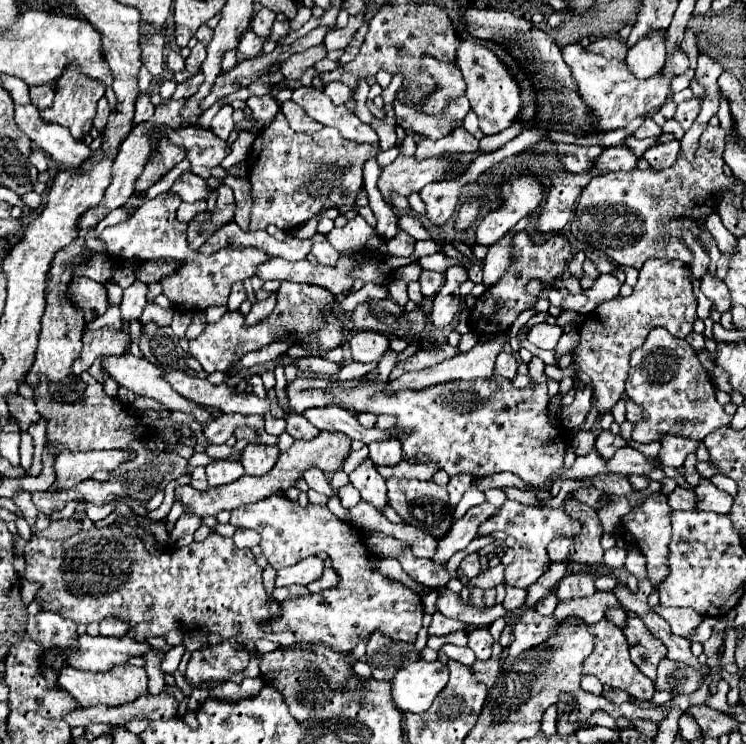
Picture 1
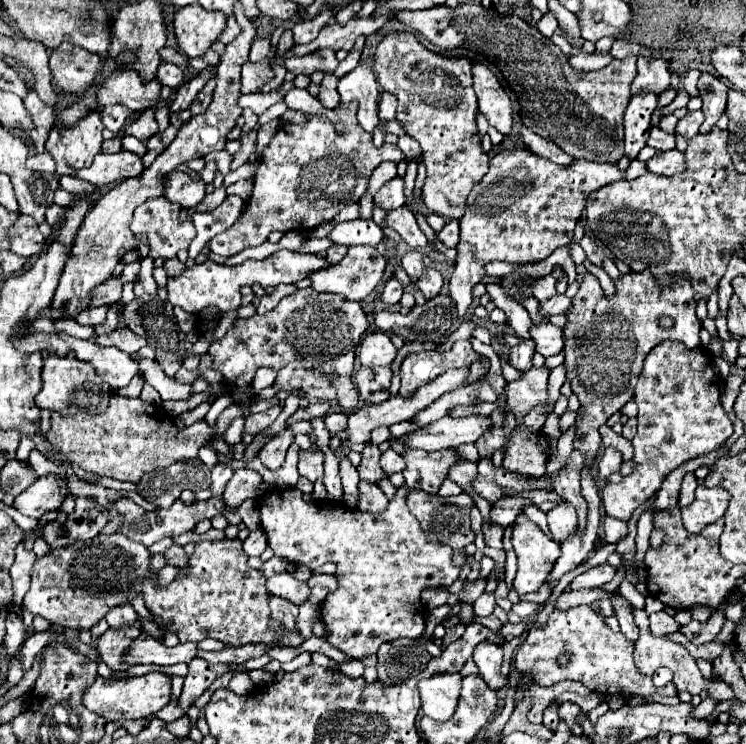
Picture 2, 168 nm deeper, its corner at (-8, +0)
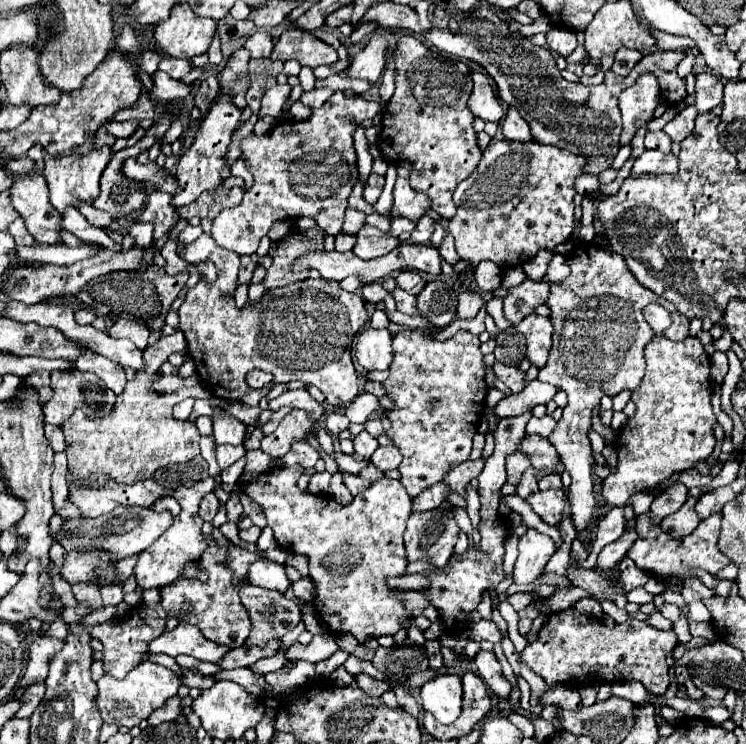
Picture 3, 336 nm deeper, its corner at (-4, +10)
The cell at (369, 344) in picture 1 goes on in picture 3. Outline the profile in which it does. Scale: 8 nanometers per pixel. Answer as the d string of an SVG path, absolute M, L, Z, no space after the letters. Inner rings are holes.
M363 328L355 340L355 358L365 370L387 370L393 360L391 332Z

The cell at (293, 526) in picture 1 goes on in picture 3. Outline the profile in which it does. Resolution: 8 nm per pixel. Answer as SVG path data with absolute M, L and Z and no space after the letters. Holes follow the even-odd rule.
M283 466L273 472L265 472L245 484L243 492L257 502L267 518L267 526L273 530L275 540L281 548L287 548L309 558L309 576L317 586L317 598L313 600L317 614L333 632L351 632L359 642L365 642L367 636L395 634L401 630L401 622L409 618L409 612L403 606L403 590L391 588L387 576L405 576L407 570L407 552L403 546L405 520L411 512L411 496L405 492L401 480L381 478L373 482L365 492L353 498L351 504L343 506L327 494L303 492L295 484L295 472L303 472L297 466Z

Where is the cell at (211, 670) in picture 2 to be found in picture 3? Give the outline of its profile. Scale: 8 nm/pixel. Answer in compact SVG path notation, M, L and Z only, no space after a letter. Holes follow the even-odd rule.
M279 638L269 642L265 648L249 648L249 646L239 646L239 648L231 648L227 652L227 656L223 656L217 666L219 668L247 668L251 664L255 664L257 660L265 658L265 656L275 656L279 650Z

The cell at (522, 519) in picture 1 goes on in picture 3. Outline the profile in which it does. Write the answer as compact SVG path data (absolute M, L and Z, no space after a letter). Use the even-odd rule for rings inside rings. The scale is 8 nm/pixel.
M529 528L519 538L519 558L515 562L515 572L513 572L515 584L521 584L521 586L533 584L543 574L543 568L553 554L555 554L553 540Z

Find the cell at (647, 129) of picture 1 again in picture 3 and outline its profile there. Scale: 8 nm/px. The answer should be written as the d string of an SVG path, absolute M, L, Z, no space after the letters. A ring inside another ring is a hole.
M659 130L659 132L647 132L647 136L645 136L645 148L657 148L661 152L669 152L671 144L673 142L669 140L669 136L663 130Z

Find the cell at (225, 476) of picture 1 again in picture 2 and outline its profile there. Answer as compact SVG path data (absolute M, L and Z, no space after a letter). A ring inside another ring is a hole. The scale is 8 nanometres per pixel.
M243 468L243 470L235 470L233 478L229 480L225 492L223 492L223 500L225 500L225 506L229 508L237 508L241 506L245 500L249 498L255 498L259 486L261 486L263 478L259 472L255 470L249 470L249 468Z

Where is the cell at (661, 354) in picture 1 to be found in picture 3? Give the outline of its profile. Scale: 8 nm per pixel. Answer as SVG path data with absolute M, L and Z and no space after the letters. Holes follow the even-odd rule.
M659 334L645 348L645 362L647 362L647 372L639 388L633 390L633 398L631 398L637 406L635 416L629 418L627 424L619 430L619 442L617 442L619 466L615 474L609 474L601 482L601 496L611 508L625 506L633 494L655 488L659 482L669 478L675 470L683 472L693 468L695 462L705 460L715 448L713 426L717 424L717 418L711 408L711 392L713 392L713 384L709 380L711 360L703 350L699 338L689 336L685 342L673 342Z

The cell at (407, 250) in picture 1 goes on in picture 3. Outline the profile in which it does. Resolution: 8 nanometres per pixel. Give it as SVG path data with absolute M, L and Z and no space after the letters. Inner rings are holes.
M405 270L405 272L397 272L397 286L407 290L409 294L419 294L425 286L425 278L421 272L417 270Z

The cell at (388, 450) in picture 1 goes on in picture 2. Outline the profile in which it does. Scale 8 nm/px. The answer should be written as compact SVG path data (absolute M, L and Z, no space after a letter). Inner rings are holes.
M389 448L389 450L383 452L383 456L381 456L381 468L383 468L383 472L385 472L387 476L391 476L391 474L395 474L395 472L403 472L405 460L403 460L401 454L397 454L395 450Z

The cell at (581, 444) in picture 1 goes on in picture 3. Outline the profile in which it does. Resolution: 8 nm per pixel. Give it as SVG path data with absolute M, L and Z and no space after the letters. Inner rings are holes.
M529 434L523 442L521 442L521 452L531 456L531 462L535 468L549 468L553 470L555 466L561 466L561 458L557 454L557 450L553 448L553 444L539 436L539 434Z

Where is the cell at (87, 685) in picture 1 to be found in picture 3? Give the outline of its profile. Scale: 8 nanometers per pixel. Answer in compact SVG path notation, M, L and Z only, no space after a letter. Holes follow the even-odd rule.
M141 662L123 680L117 680L109 674L103 674L97 680L97 690L99 690L97 692L97 708L103 716L103 722L133 728L143 718L147 718L155 708L163 706L169 696L175 696L179 684L181 682L173 670L159 666L159 664L153 664L153 662Z

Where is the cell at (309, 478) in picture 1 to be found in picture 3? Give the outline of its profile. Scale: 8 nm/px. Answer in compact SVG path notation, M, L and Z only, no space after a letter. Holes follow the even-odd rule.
M305 440L293 442L291 450L283 456L283 464L285 466L299 464L303 468L311 468L311 466L315 466L317 460L319 460L319 452L309 442L305 442Z

